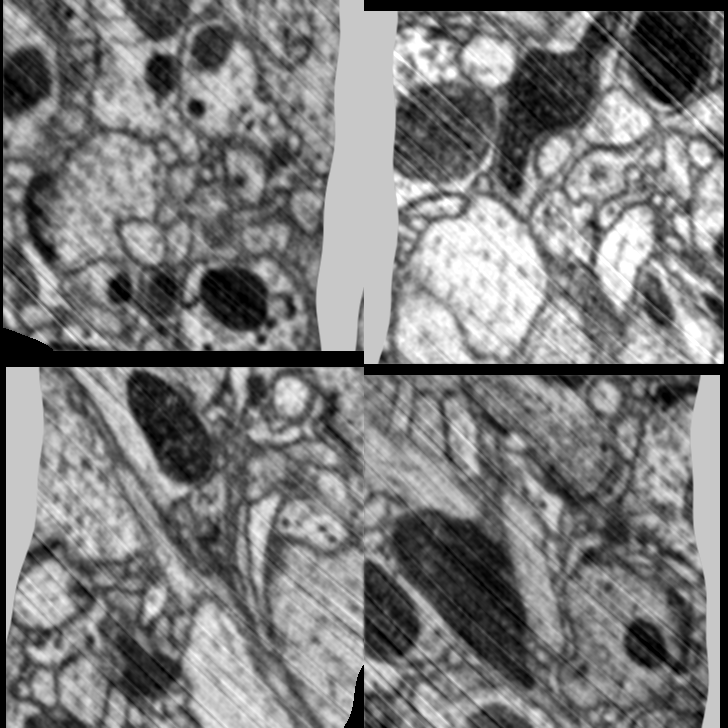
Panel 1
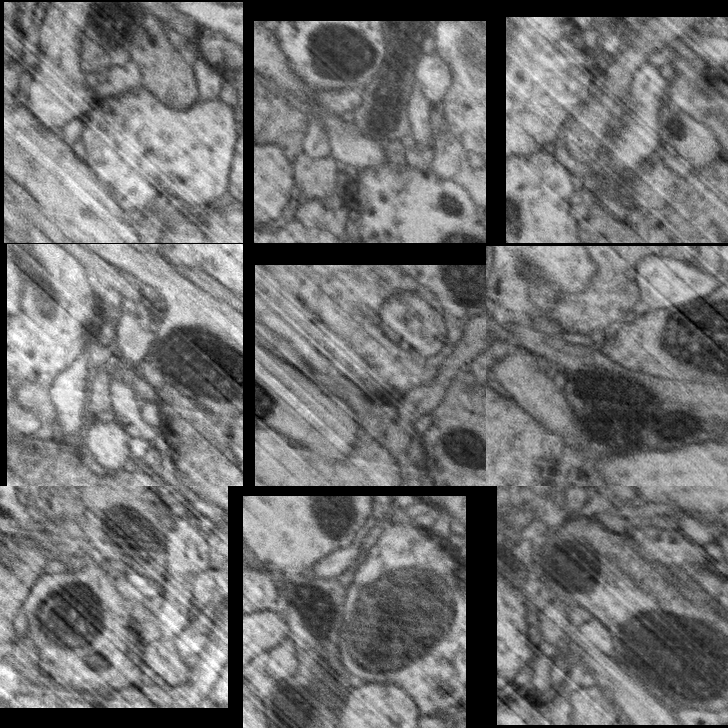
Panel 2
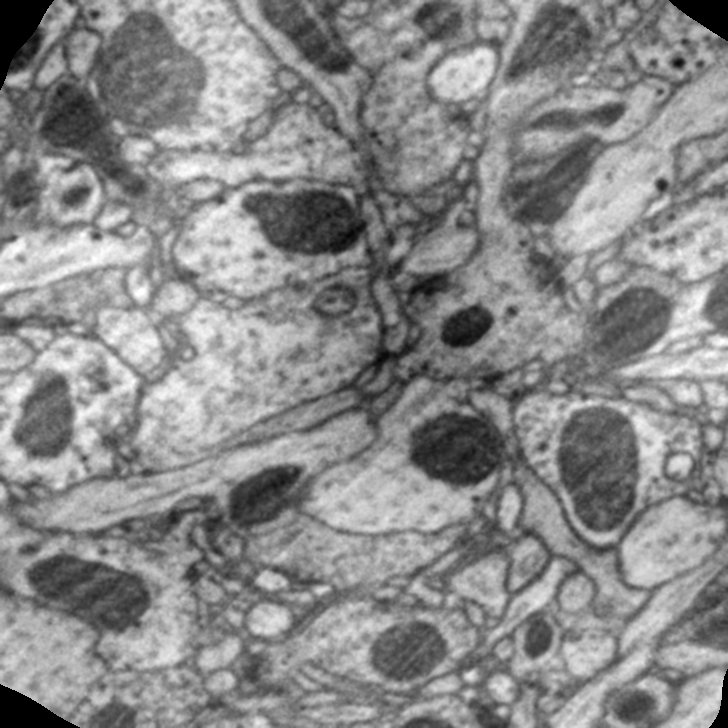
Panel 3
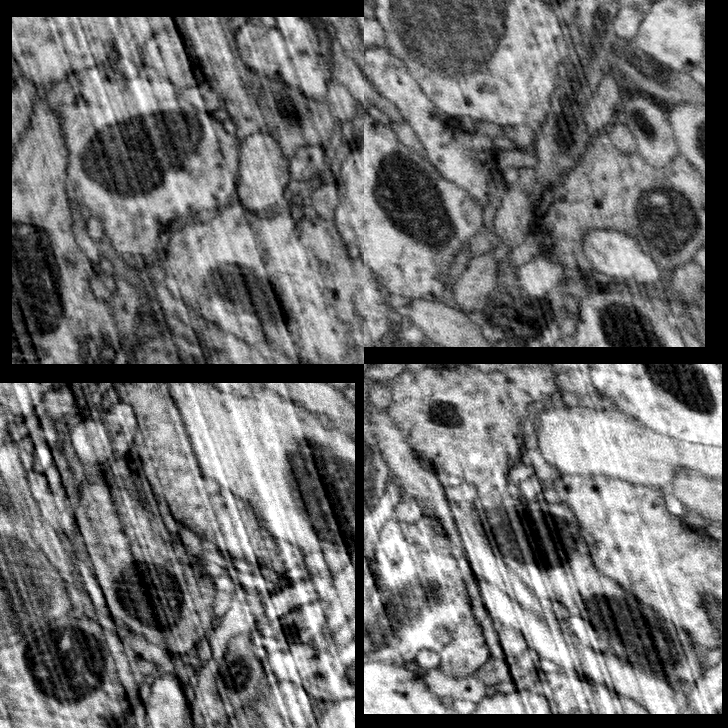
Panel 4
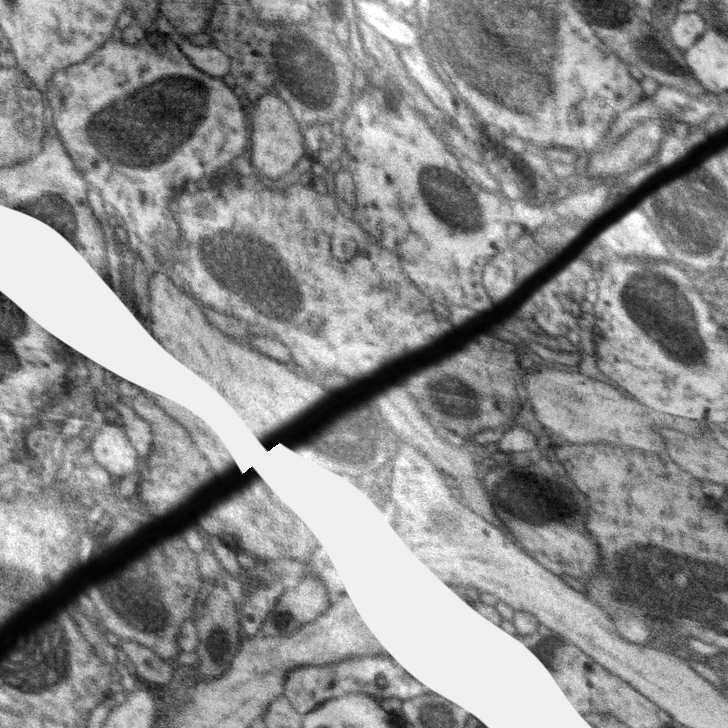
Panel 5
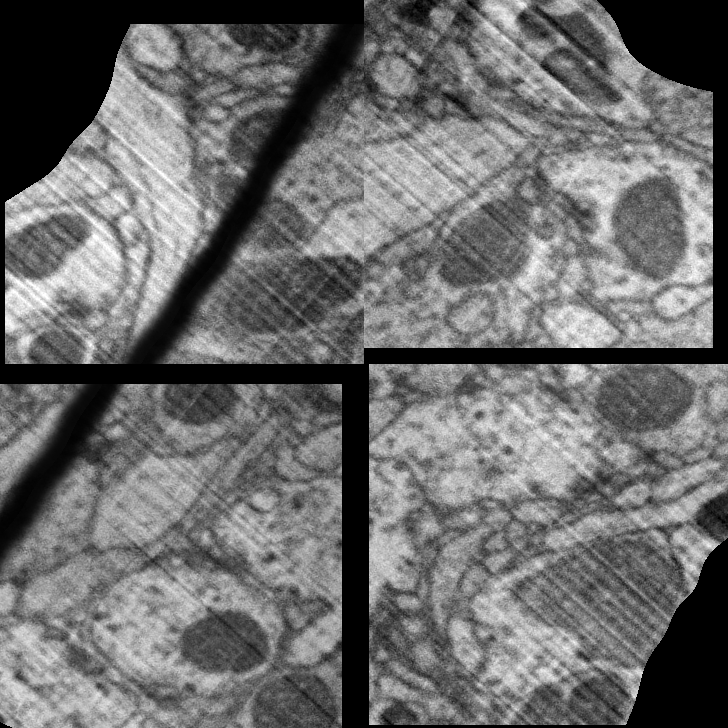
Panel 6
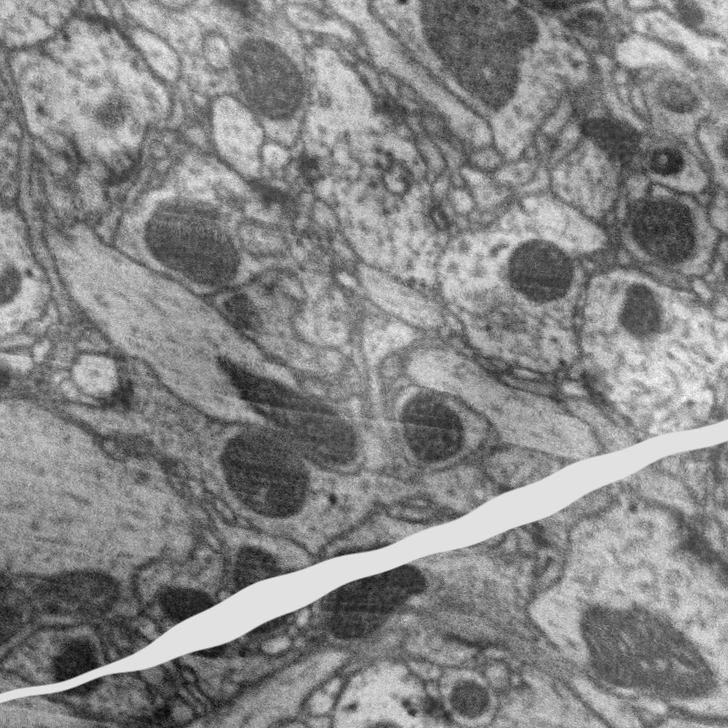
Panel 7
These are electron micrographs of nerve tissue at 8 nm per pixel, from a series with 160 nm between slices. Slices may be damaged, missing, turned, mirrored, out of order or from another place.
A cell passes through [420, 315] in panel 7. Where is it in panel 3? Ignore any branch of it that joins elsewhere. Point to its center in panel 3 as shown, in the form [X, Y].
[441, 249]

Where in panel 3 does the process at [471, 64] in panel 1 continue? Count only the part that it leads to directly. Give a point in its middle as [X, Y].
[666, 540]

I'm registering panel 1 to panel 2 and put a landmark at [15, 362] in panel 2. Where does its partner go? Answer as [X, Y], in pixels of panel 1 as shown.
[335, 520]

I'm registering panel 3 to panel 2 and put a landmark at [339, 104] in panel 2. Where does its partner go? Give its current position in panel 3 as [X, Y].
[113, 232]

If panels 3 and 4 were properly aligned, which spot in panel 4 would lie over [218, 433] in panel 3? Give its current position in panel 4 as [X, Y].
[234, 301]

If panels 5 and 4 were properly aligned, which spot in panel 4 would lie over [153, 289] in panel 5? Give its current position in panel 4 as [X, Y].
[134, 318]

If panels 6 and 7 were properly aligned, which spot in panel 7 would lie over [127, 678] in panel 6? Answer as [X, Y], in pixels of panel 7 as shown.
[722, 386]

